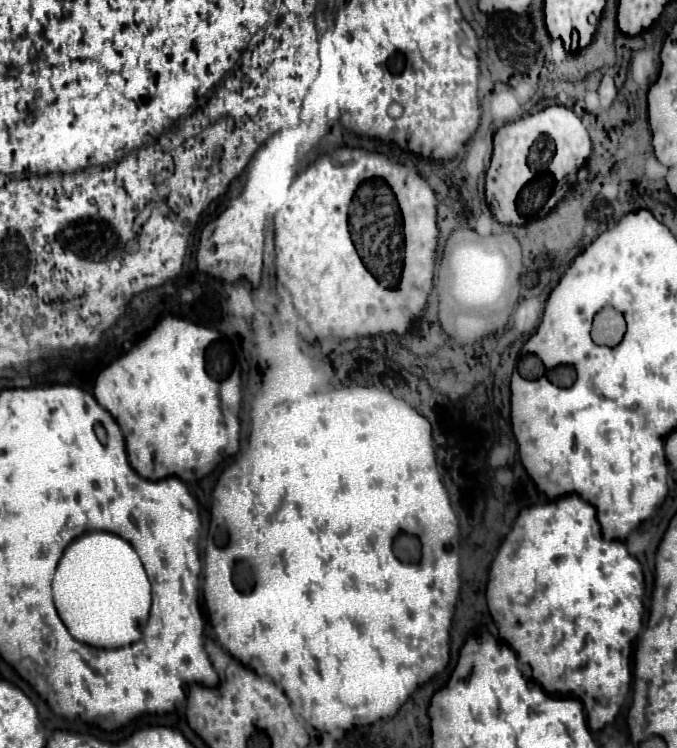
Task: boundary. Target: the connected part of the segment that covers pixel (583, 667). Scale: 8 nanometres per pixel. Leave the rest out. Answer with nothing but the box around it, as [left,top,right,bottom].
[486,494,644,732]

